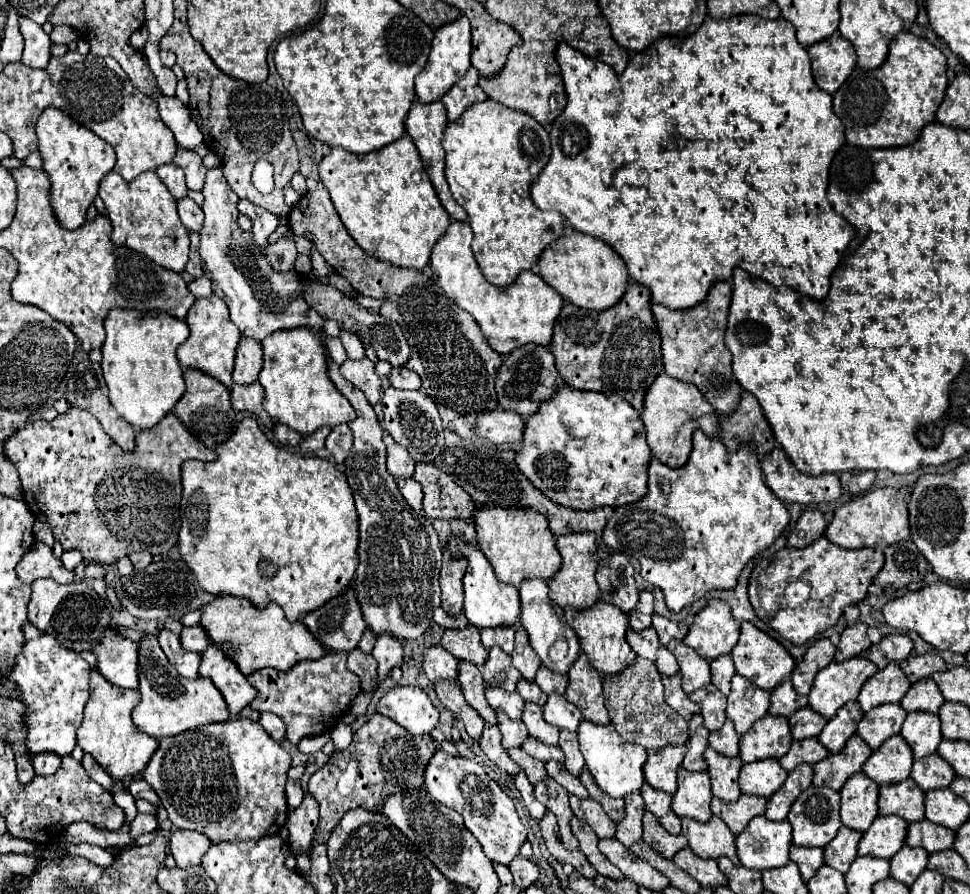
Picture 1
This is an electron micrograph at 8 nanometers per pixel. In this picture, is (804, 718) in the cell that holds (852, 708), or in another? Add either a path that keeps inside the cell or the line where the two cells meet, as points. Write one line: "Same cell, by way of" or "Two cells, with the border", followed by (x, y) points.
Two cells, with the border (817, 738), (821, 734), (821, 731), (823, 731), (823, 729), (825, 728), (825, 725), (827, 724), (828, 720)

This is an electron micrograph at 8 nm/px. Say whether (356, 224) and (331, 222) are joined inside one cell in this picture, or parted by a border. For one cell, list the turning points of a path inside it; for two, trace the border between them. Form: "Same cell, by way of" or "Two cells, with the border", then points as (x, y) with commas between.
Two cells, with the border (321, 184), (329, 192), (331, 201), (339, 217), (341, 217), (343, 225), (347, 228), (349, 235), (353, 237), (357, 245), (365, 253), (376, 259)

